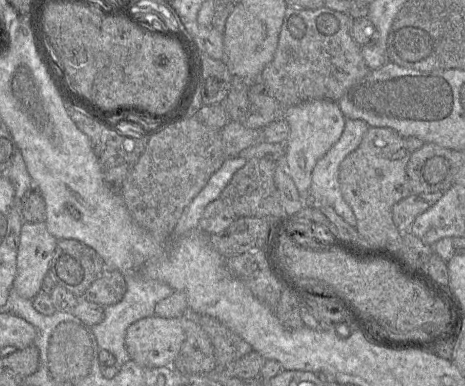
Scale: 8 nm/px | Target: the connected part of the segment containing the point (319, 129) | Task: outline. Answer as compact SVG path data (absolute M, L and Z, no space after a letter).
M311 100L286 108L284 120L289 125L289 136L285 142L284 164L304 205L310 204L312 171L317 161L341 137L345 126L345 117L337 102L331 100Z

